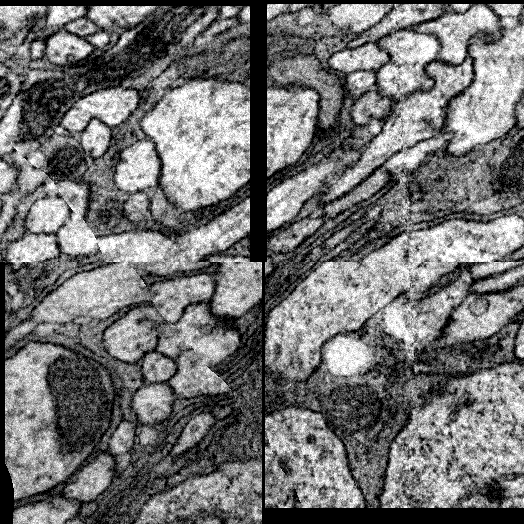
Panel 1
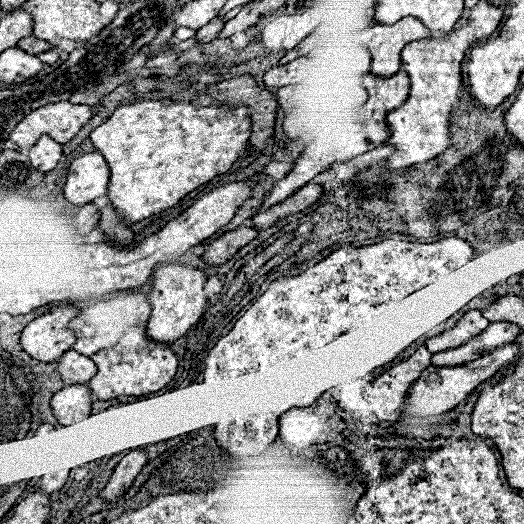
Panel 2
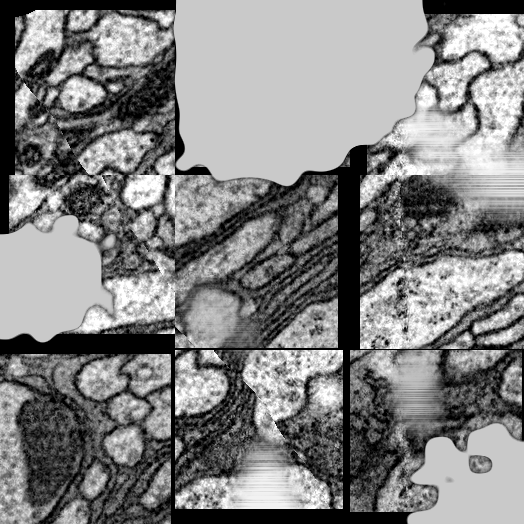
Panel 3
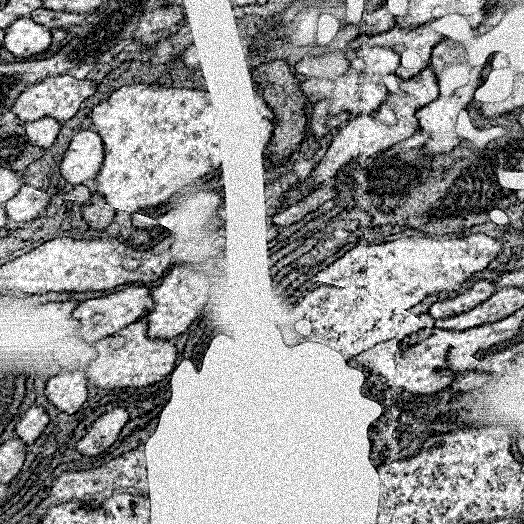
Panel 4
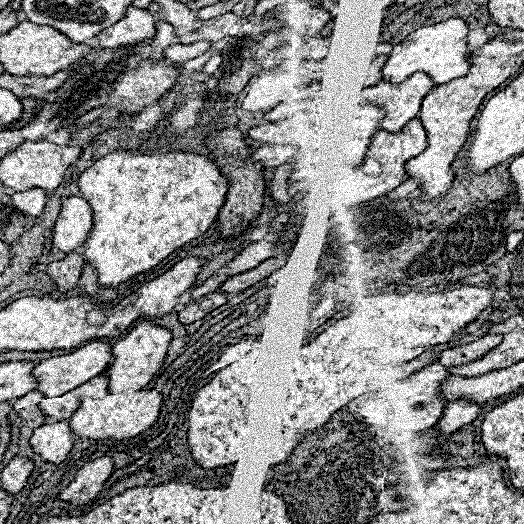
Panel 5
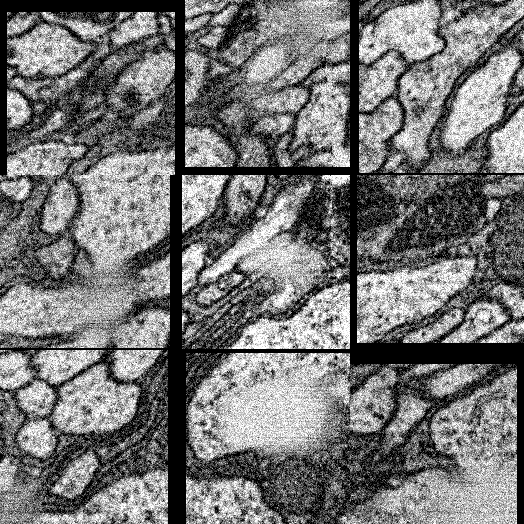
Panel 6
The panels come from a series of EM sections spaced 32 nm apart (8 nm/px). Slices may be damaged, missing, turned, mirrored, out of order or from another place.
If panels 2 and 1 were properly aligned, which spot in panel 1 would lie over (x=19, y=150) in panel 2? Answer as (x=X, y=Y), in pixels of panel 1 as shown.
(x=68, y=136)

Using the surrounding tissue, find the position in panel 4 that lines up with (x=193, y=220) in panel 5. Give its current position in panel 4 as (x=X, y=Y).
(x=202, y=157)

